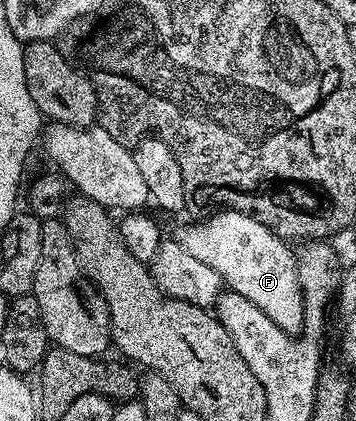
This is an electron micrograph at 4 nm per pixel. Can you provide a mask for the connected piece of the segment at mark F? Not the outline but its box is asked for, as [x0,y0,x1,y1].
[174,210,304,335]

